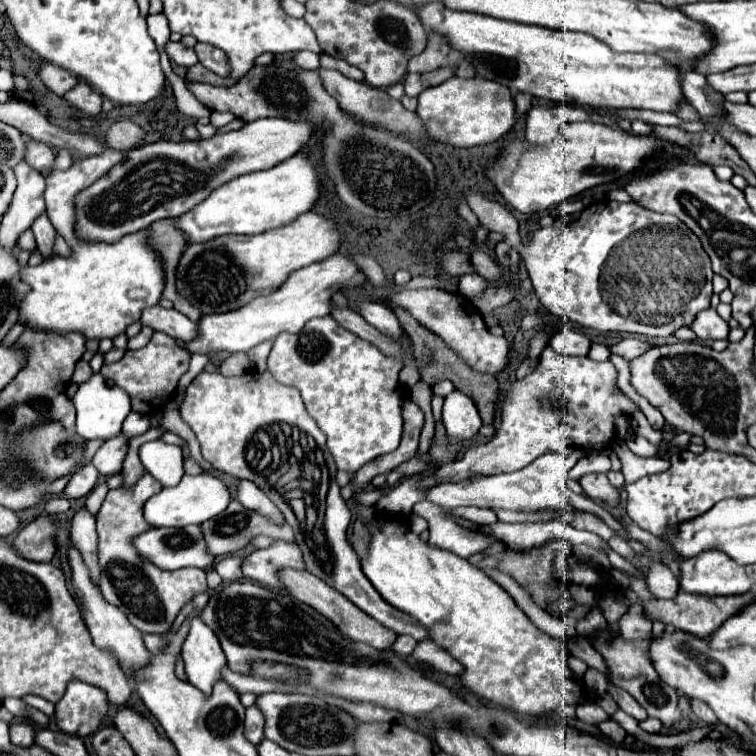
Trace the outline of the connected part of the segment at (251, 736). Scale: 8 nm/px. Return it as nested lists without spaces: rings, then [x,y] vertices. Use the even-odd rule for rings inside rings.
[[[258,706],[246,708],[246,722],[244,722],[244,736],[252,742],[258,744],[264,738],[264,714],[258,710]]]

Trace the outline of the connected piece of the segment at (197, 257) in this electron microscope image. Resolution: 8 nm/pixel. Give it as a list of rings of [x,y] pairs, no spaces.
[[[304,212],[294,222],[254,236],[226,236],[188,246],[176,268],[176,290],[202,314],[230,312],[262,292],[276,290],[290,272],[332,256],[340,246],[336,224],[316,212]]]

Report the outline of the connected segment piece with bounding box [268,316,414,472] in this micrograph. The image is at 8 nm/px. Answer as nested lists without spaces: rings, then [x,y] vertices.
[[[330,316],[312,318],[298,334],[282,332],[274,340],[268,370],[278,382],[302,392],[308,414],[328,436],[328,450],[338,470],[356,472],[366,462],[392,452],[400,444],[404,388],[398,374],[406,358],[414,354],[414,346],[406,334],[394,342],[402,348],[404,358],[386,356],[372,342],[338,326]]]

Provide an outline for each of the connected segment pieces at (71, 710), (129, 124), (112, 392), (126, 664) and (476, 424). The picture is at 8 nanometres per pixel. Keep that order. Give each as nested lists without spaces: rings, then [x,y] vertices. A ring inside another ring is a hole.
[[[74,680],[68,684],[66,694],[56,704],[54,720],[62,732],[84,738],[88,734],[94,734],[94,730],[98,730],[106,710],[108,702],[104,690]]]
[[[131,120],[114,122],[106,132],[106,144],[116,150],[130,150],[134,148],[142,138],[142,128]]]
[[[94,374],[88,382],[78,386],[72,398],[76,408],[76,432],[84,440],[108,440],[122,432],[122,422],[130,414],[130,396],[118,386],[108,386],[100,374]]]
[[[70,548],[70,566],[72,566],[72,586],[78,594],[78,598],[82,598],[82,610],[84,610],[84,620],[86,620],[86,626],[88,626],[88,632],[94,640],[94,646],[98,646],[100,650],[108,650],[116,656],[120,668],[124,670],[124,674],[132,676],[134,670],[140,670],[140,668],[146,668],[150,666],[150,660],[152,660],[152,654],[146,650],[144,642],[142,642],[142,634],[138,632],[138,628],[134,628],[126,614],[122,614],[122,610],[118,610],[116,606],[110,606],[108,602],[104,602],[100,590],[90,582],[90,576],[88,576],[88,570],[80,558],[80,554]]]
[[[458,390],[450,392],[444,398],[442,422],[450,436],[462,438],[462,440],[470,440],[472,436],[476,436],[482,426],[482,420],[480,420],[478,408],[474,406],[474,400]]]

